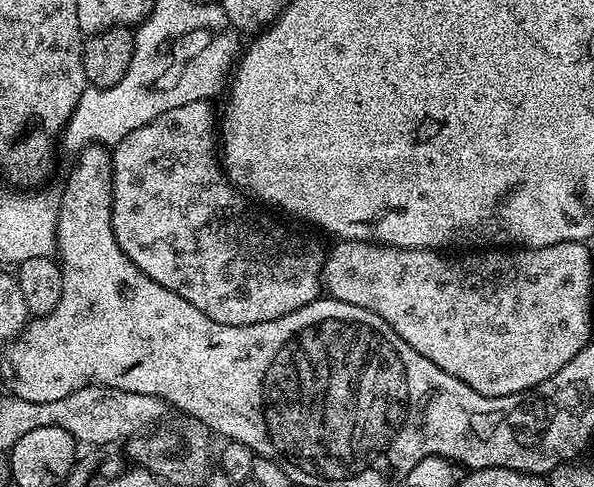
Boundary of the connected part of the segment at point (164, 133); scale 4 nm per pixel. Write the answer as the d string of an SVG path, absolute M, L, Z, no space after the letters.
M206 99L177 105L177 109L153 117L149 125L133 129L129 137L114 144L113 237L141 273L157 281L157 285L173 289L177 297L185 297L189 305L201 309L214 323L257 325L261 321L275 321L320 298L325 247L315 239L246 219L244 196L217 166L217 111L211 105Z

